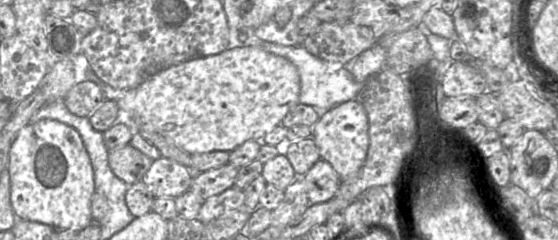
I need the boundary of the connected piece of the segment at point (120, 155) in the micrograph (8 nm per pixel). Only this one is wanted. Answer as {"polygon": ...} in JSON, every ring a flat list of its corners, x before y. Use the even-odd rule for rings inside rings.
{"polygon":[[130,144,108,152,108,163,111,170,128,186,141,181,153,161]]}

